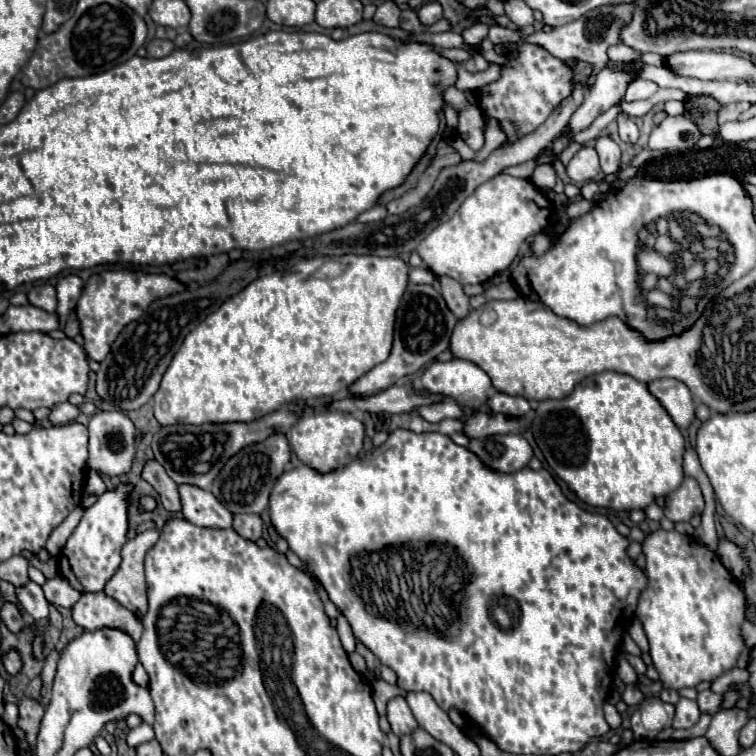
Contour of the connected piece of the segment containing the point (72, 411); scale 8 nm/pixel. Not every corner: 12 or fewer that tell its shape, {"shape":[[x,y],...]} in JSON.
{"shape":[[60,403],[48,419],[52,425],[72,423],[80,415],[78,407]]}

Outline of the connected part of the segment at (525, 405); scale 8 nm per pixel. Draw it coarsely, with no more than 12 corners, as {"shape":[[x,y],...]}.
{"shape":[[496,391],[488,405],[496,413],[522,417],[530,403],[520,395]]}

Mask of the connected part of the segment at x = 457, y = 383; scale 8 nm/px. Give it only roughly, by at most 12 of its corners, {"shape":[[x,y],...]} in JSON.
{"shape":[[432,363],[430,393],[486,403],[492,381],[476,363]]}

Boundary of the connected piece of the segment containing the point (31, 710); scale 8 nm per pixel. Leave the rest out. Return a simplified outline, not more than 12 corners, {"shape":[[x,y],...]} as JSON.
{"shape":[[22,699],[18,727],[34,745],[44,715],[40,701]]}

